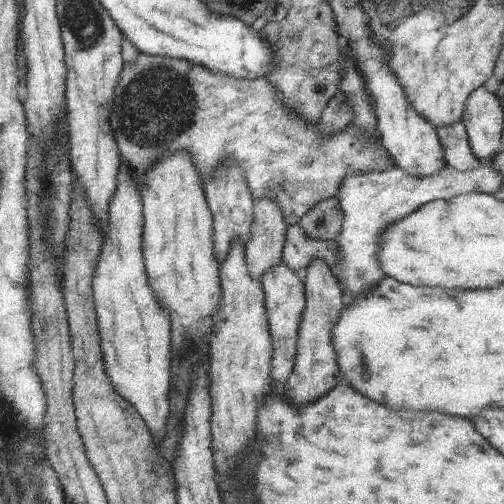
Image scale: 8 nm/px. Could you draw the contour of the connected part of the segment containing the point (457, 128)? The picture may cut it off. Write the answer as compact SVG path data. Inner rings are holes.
M461 122L451 124L449 128L439 128L437 130L439 144L445 154L445 164L457 172L467 172L485 166L481 160L477 160L469 148L467 134L461 126Z

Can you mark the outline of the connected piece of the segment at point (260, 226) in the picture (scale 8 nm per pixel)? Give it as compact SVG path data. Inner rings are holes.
M253 202L251 238L245 246L245 270L253 282L261 282L265 272L279 268L283 260L285 224L277 212L277 206Z

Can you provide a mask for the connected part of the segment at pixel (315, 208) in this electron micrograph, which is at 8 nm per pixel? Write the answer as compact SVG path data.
M327 196L315 202L299 220L297 228L307 240L315 242L335 242L341 226L341 212L337 206L337 198Z

